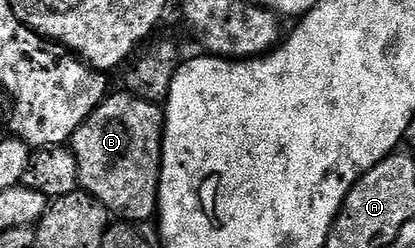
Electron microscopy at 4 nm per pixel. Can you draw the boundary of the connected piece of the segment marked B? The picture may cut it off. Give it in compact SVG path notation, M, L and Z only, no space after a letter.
M127 91L113 92L78 127L70 148L78 159L79 188L101 201L113 218L141 223L157 216L160 203L160 150L164 143L164 110L157 102L133 97Z

